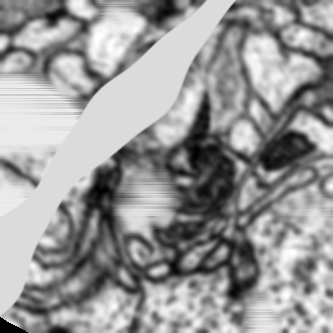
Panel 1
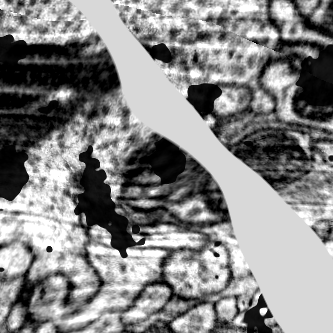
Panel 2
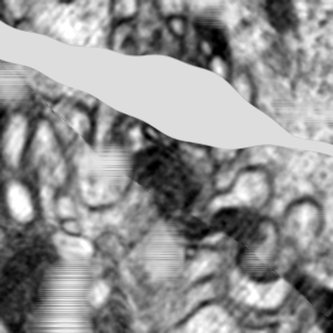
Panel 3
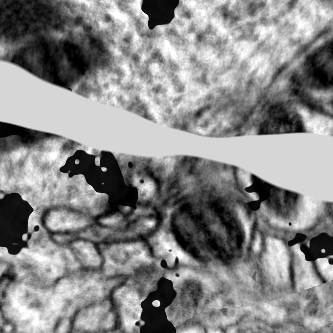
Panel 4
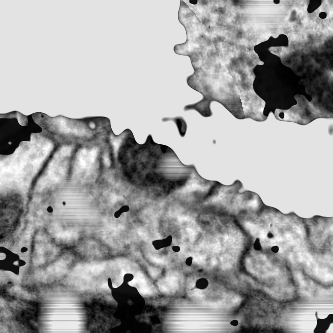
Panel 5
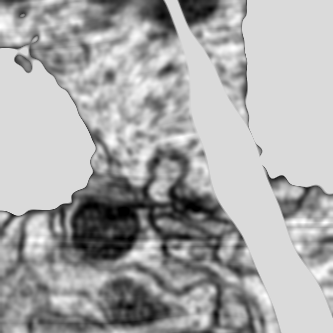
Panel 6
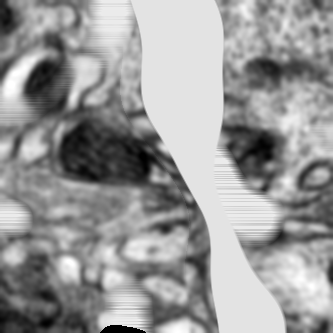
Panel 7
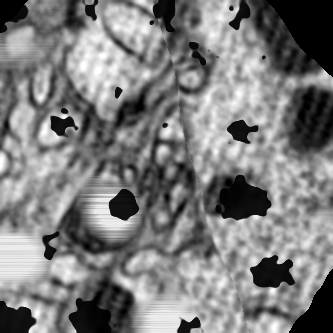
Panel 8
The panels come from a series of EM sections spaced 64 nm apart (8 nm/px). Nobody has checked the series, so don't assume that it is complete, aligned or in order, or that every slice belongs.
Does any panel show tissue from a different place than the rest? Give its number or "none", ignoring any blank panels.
none

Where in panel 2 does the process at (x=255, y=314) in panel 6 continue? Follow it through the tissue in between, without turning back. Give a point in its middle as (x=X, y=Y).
(x=108, y=326)

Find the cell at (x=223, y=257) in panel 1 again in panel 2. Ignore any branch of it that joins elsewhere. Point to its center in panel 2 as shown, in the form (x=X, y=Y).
(x=223, y=102)

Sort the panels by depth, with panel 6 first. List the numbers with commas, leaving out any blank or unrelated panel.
6, 4, 5, 2, 3, 7, 8, 1

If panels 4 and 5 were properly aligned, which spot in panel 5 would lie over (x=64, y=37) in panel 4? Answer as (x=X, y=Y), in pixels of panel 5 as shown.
(x=328, y=73)

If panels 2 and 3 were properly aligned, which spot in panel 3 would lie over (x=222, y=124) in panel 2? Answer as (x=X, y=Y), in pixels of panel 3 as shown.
(x=199, y=149)

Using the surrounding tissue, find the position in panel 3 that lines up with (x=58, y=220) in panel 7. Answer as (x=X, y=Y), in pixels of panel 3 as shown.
(x=130, y=251)

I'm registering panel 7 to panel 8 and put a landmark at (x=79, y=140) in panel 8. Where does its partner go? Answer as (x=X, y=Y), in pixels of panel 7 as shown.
(x=169, y=218)

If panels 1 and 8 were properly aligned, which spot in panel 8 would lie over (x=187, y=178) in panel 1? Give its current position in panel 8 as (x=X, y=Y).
(x=124, y=179)

